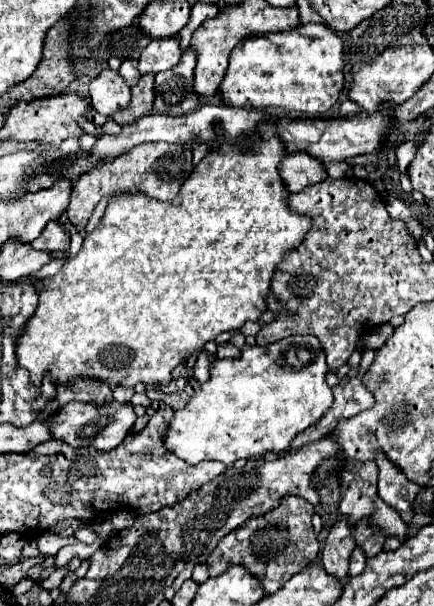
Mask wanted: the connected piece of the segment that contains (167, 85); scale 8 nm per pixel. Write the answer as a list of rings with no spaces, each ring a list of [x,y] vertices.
[[[189,46],[175,68],[155,76],[155,108],[167,108],[169,114],[179,116],[199,106],[199,94],[193,90],[195,64],[195,50]]]

